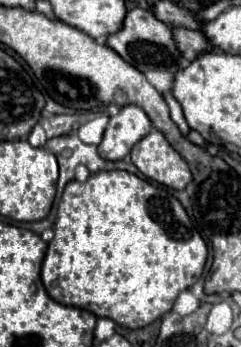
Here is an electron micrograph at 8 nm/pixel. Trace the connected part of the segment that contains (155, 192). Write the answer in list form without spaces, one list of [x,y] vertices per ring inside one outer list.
[[[100,171],[90,175],[90,179],[86,183],[78,183],[72,181],[66,185],[64,193],[62,193],[62,201],[58,205],[58,217],[56,217],[56,225],[54,225],[54,239],[48,243],[48,251],[46,251],[46,259],[42,263],[42,283],[48,291],[48,295],[62,303],[62,305],[72,305],[72,307],[84,307],[88,311],[92,311],[96,317],[108,317],[112,321],[116,321],[122,327],[128,329],[140,329],[146,327],[150,323],[154,323],[158,317],[162,317],[164,313],[168,313],[176,301],[176,297],[186,291],[190,285],[194,285],[202,271],[204,271],[204,263],[208,257],[208,249],[204,239],[200,237],[200,233],[194,229],[186,209],[182,207],[182,203],[166,189],[166,187],[156,187],[146,179],[140,179],[134,173],[128,171]]]

